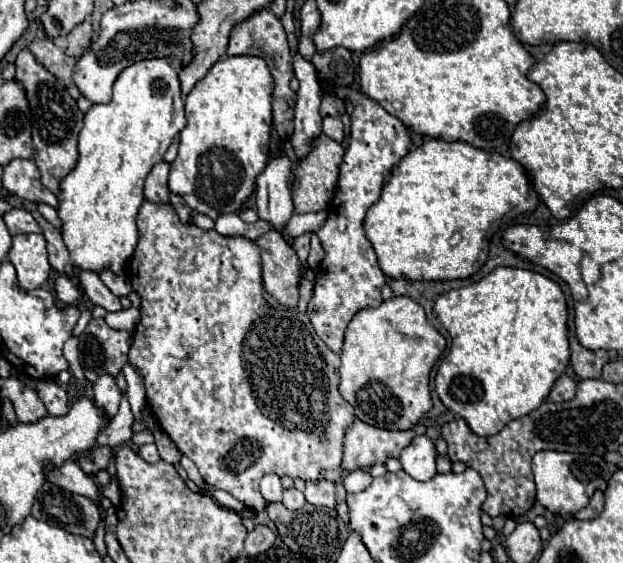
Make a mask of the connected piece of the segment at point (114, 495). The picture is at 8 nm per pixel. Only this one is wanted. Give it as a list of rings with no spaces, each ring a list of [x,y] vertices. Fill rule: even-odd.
[[[111,477],[110,485],[108,485],[108,487],[103,487],[101,493],[111,501],[113,506],[117,507],[120,505],[120,493],[118,482],[115,477]]]

